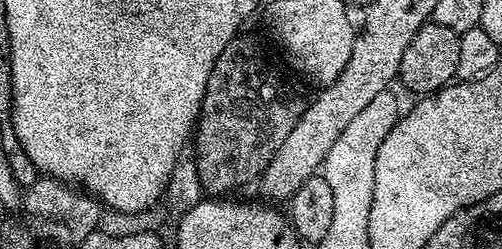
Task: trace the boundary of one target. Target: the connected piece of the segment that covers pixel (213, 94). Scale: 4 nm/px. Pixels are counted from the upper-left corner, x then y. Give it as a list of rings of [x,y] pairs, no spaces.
[[[244,37],[232,38],[230,44],[222,48],[222,56],[218,56],[214,72],[210,72],[208,91],[194,131],[194,161],[204,185],[204,193],[208,196],[228,196],[231,195],[228,194],[231,190],[236,190],[247,182],[255,183],[278,148],[282,148],[282,140],[286,140],[294,124],[298,124],[306,105],[306,98],[295,94],[291,84],[272,67],[259,40]]]

